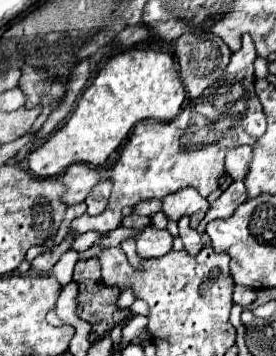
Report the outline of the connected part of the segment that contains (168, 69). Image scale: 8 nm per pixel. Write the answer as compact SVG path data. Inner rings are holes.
M128 49L120 55L114 55L84 91L68 123L28 155L30 171L36 177L56 177L74 163L102 165L108 155L120 147L138 121L172 121L180 113L184 97L184 85L168 53L152 49Z

